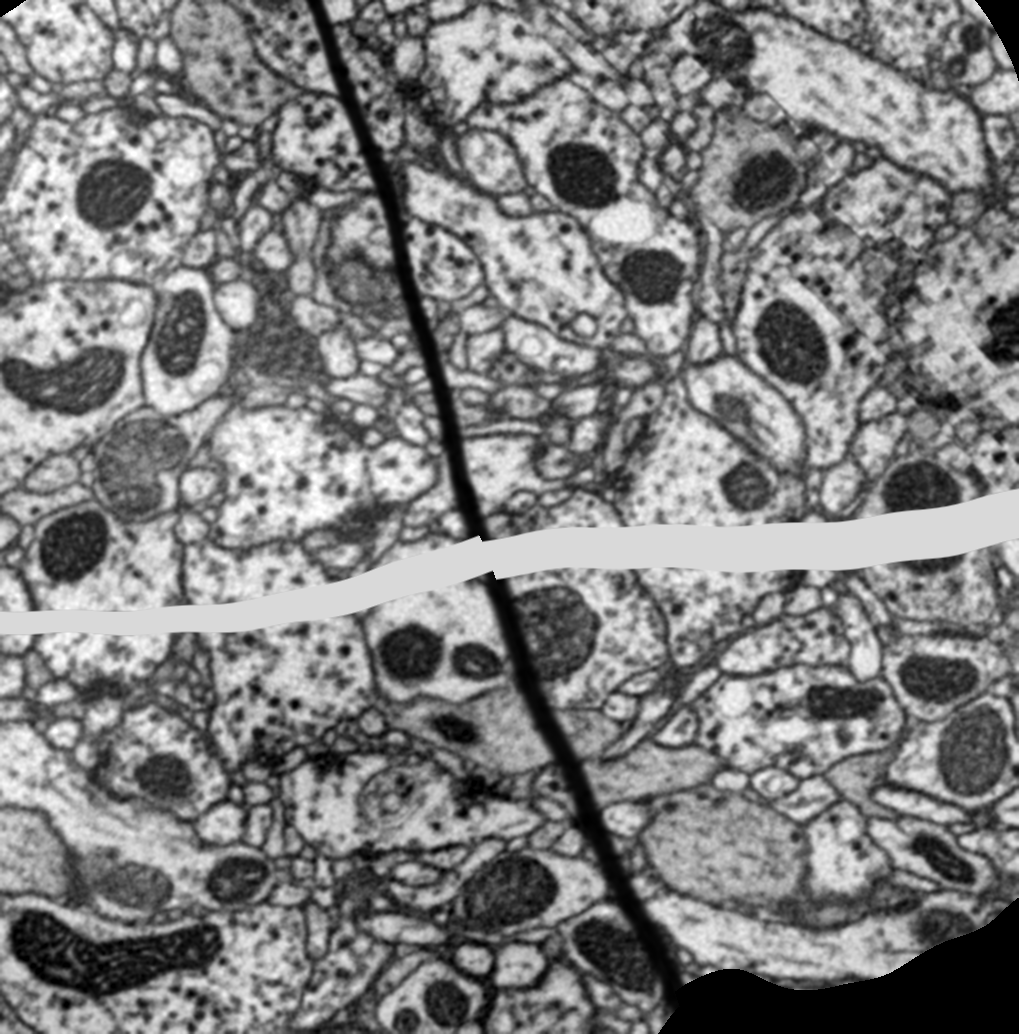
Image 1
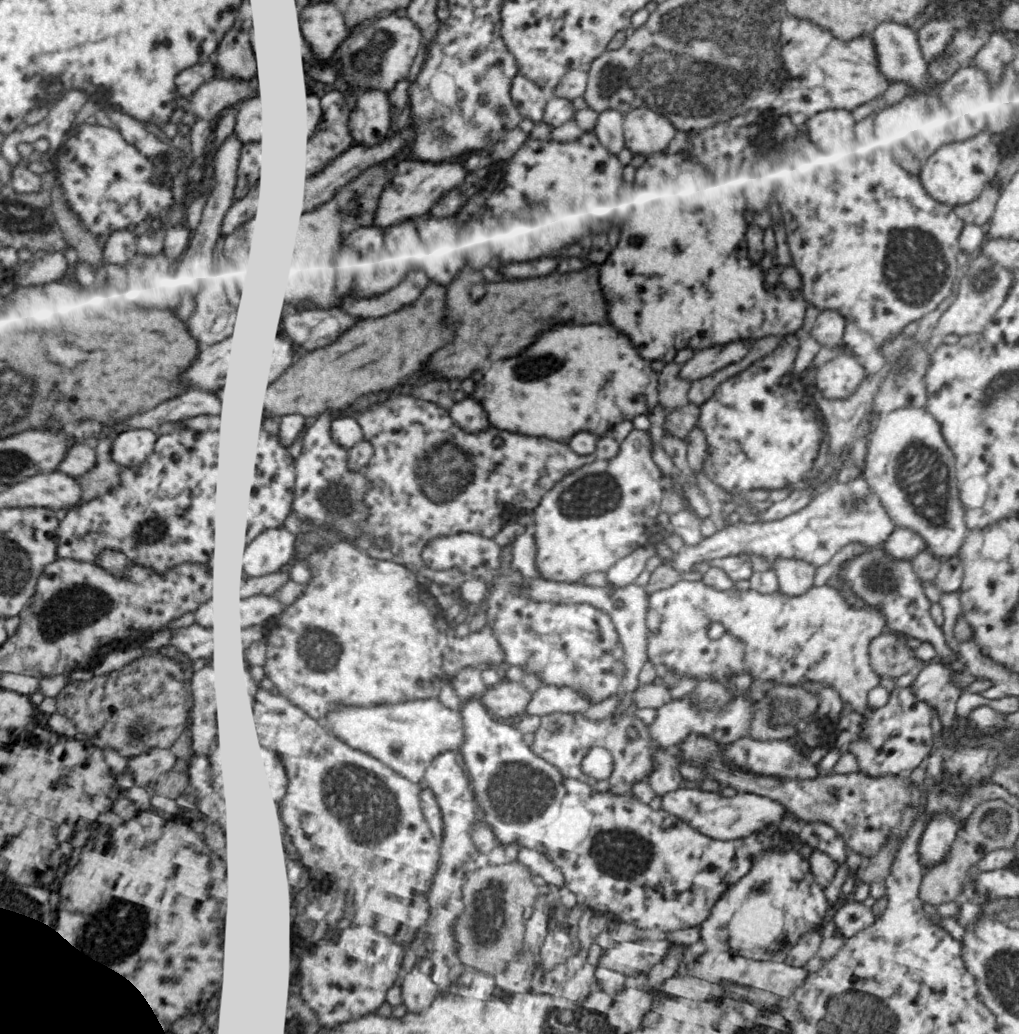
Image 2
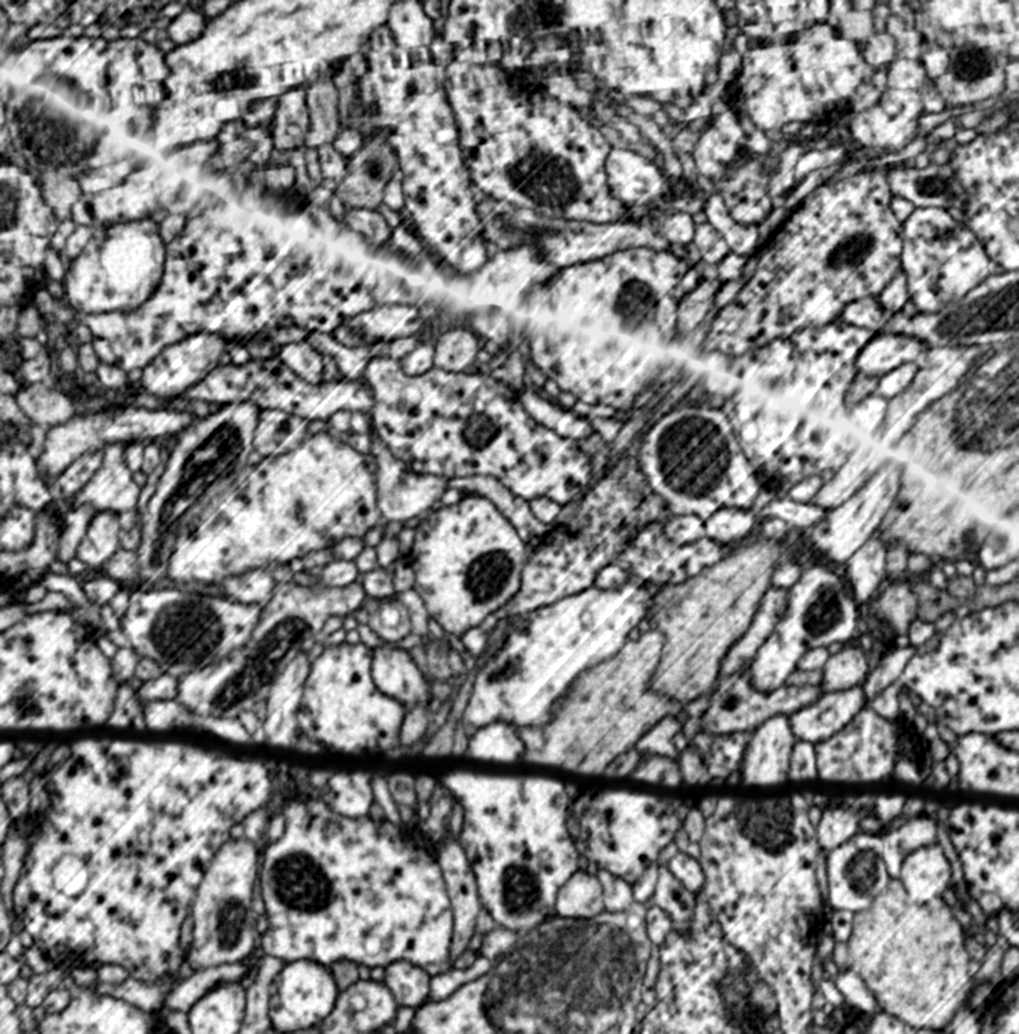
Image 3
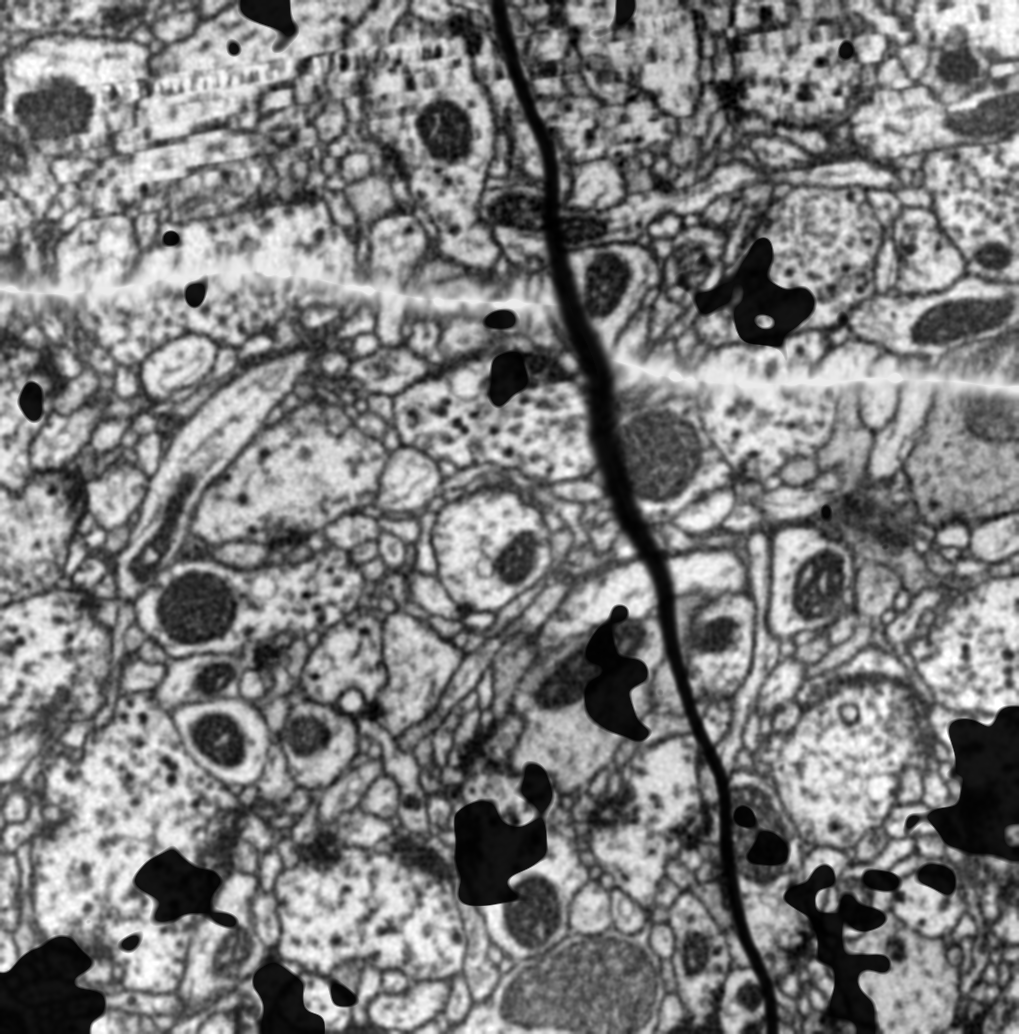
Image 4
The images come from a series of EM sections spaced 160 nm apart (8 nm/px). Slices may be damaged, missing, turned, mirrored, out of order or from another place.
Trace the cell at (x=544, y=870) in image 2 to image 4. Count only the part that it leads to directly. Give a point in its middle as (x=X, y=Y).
(x=398, y=243)

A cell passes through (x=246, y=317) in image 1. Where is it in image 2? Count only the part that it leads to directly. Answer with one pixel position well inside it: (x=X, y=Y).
(x=899, y=544)

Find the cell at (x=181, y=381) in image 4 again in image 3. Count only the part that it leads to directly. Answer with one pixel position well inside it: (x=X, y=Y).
(x=179, y=367)

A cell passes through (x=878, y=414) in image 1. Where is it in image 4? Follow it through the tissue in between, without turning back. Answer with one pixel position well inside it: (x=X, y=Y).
(x=599, y=185)

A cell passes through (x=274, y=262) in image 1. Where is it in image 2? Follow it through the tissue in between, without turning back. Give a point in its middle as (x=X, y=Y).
(x=813, y=635)

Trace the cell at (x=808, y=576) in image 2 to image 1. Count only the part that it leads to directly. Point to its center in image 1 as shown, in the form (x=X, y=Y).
(x=336, y=350)

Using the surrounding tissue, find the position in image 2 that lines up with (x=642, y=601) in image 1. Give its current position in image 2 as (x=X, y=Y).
(x=379, y=540)

